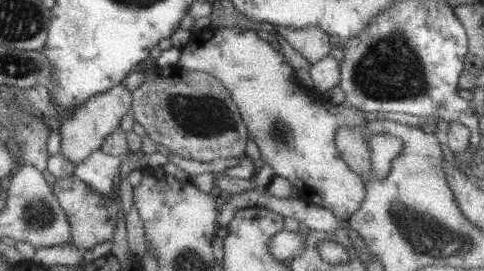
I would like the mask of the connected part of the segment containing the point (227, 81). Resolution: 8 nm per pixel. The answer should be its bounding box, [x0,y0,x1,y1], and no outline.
[177,26,367,220]

